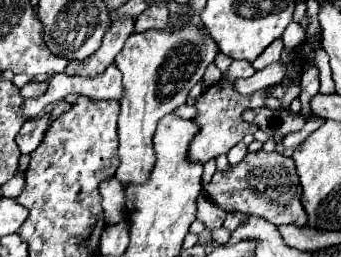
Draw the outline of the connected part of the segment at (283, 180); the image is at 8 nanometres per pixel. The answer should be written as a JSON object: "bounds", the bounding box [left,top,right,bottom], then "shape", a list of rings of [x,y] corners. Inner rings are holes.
{"bounds":[203,153,307,225],"shape":[[[247,153],[241,163],[227,167],[227,171],[215,171],[211,181],[203,187],[209,201],[215,201],[223,211],[241,211],[257,215],[273,225],[299,225],[307,223],[307,213],[301,205],[301,185],[293,159],[281,153]],[[227,191],[227,193],[225,193]],[[287,221],[287,223],[285,223]]]}

